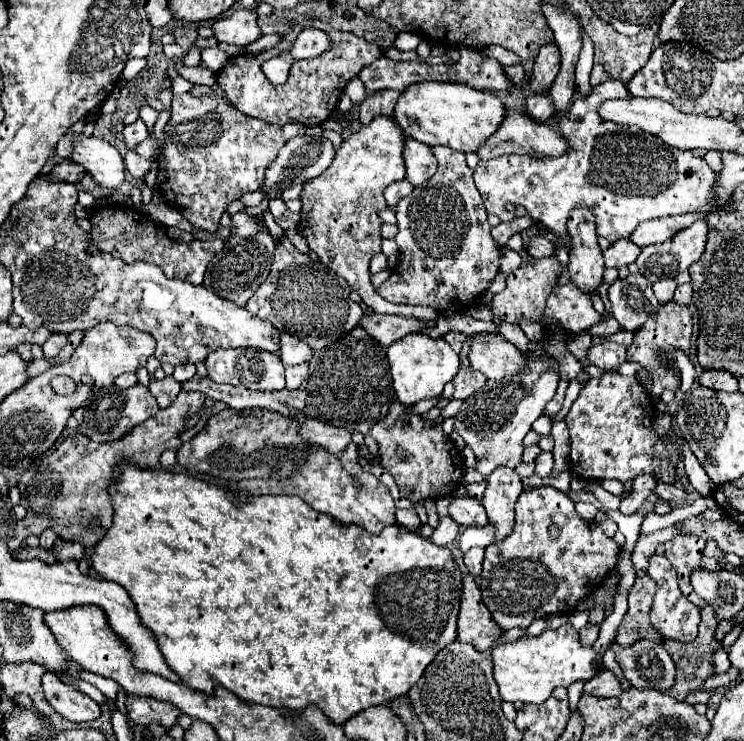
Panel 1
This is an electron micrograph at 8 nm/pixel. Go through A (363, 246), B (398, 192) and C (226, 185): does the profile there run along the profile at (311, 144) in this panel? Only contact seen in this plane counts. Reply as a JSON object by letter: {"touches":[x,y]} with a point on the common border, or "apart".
{"A":{"touches":[325,169]},"B":"apart","C":{"touches":[273,160]}}

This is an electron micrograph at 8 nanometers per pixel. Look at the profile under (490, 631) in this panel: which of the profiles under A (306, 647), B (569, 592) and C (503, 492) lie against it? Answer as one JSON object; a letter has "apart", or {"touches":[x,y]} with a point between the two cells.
{"A":{"touches":[459,607]},"B":{"touches":[489,610]},"C":"apart"}

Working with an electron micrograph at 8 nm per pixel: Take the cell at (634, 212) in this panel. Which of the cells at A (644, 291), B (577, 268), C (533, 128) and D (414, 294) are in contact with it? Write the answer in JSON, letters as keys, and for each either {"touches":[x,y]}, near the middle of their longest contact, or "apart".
{"A":"apart","B":{"touches":[567,221]},"C":{"touches":[532,156]},"D":{"touches":[479,193]}}

